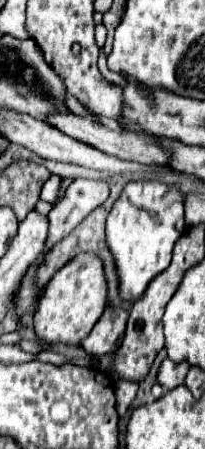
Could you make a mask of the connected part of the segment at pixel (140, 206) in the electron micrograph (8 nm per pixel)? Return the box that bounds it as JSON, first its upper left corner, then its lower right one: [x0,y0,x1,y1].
[107,181,183,299]

